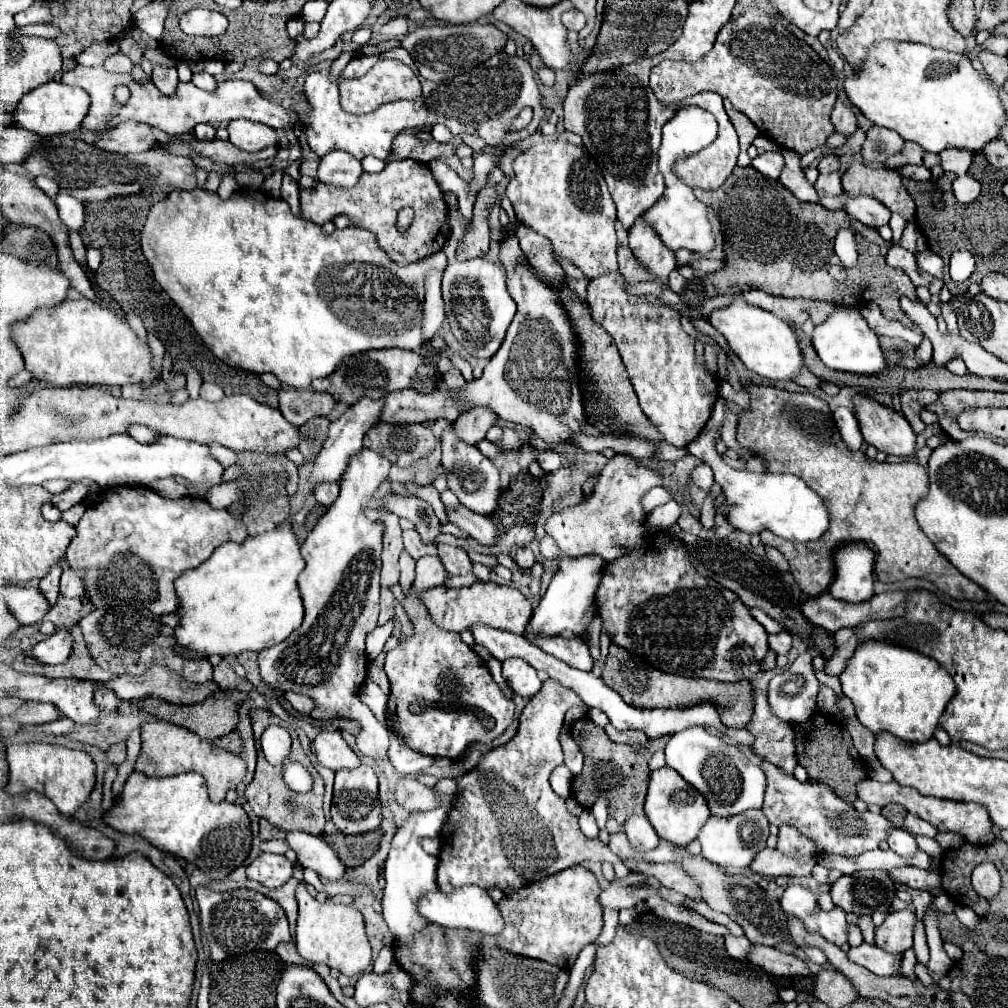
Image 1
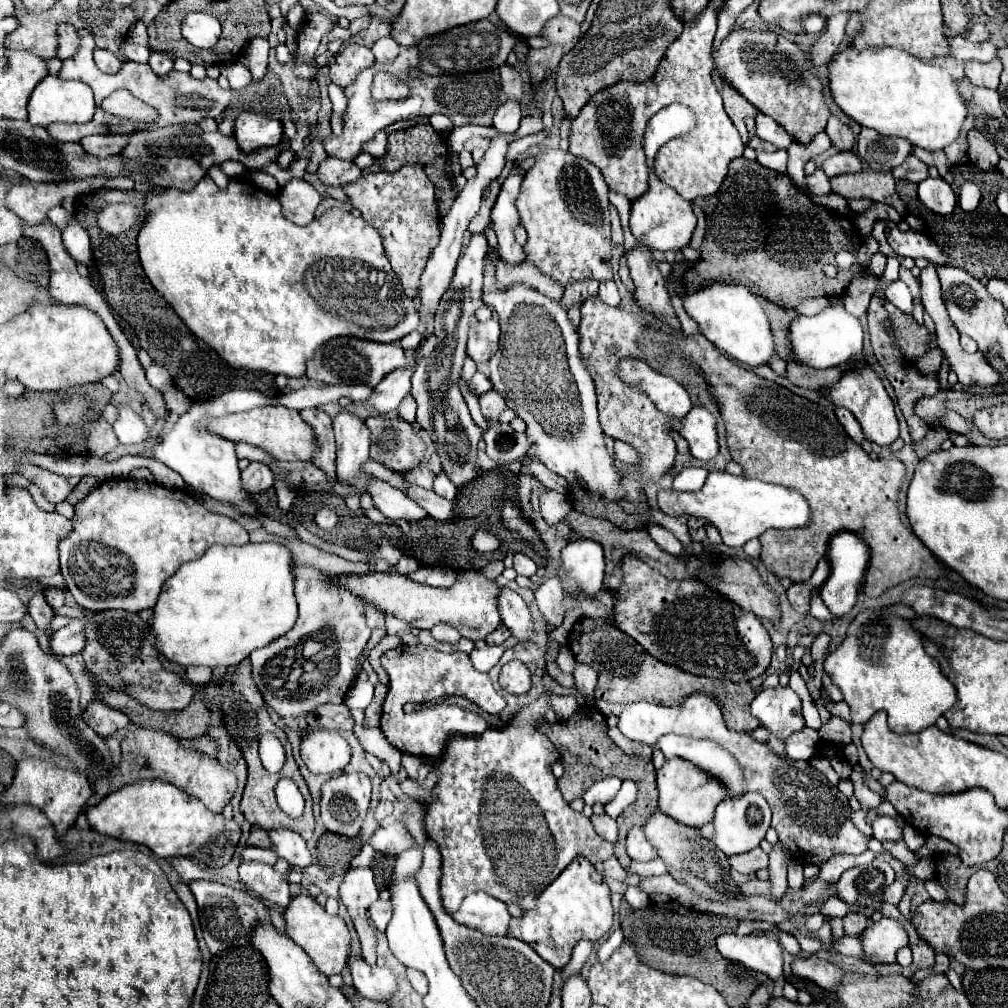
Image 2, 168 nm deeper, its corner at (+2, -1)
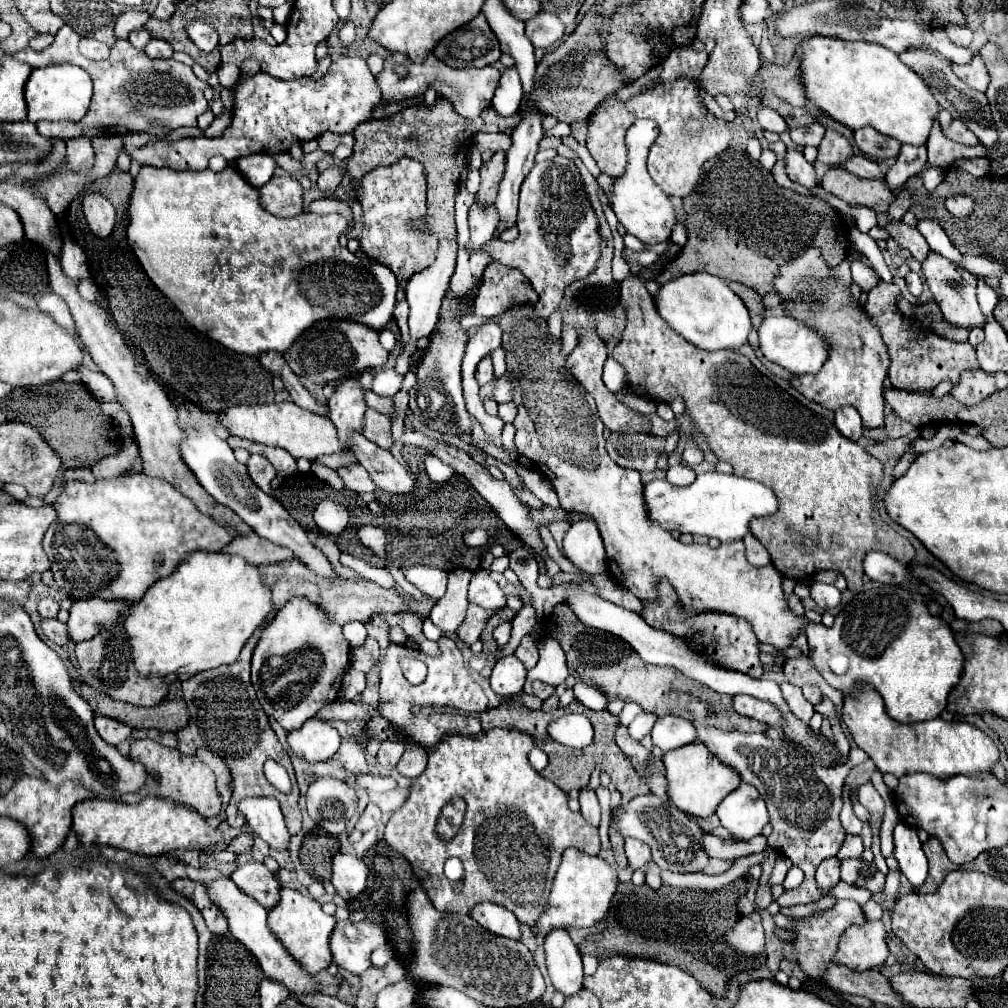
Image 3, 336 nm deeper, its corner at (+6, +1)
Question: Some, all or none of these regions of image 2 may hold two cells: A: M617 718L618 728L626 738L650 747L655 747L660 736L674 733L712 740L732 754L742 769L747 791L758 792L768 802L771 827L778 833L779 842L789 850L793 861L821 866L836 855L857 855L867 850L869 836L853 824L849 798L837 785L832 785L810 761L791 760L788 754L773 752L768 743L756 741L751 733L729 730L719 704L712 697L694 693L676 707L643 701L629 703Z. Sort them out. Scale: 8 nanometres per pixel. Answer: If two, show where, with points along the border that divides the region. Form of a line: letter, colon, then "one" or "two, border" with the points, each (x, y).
A: one

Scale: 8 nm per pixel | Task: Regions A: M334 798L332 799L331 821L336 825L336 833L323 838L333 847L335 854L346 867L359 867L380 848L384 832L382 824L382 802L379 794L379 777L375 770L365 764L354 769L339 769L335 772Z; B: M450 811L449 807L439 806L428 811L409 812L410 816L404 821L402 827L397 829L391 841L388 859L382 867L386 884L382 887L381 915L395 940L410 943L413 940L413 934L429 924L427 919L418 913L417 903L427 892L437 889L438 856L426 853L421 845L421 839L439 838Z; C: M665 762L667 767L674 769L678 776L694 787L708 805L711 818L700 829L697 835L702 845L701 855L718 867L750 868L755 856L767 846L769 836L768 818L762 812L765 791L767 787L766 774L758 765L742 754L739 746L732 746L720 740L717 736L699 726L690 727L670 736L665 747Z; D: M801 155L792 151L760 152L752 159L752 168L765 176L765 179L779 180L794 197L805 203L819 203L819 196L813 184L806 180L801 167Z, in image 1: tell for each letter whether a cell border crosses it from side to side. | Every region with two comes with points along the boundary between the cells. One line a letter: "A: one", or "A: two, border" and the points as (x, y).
A: two, border (380, 828), (355, 834), (345, 834), (338, 830)
B: one
C: two, border (761, 810), (750, 809), (727, 817), (711, 816)
D: two, border (781, 151), (784, 163), (778, 176), (779, 179)

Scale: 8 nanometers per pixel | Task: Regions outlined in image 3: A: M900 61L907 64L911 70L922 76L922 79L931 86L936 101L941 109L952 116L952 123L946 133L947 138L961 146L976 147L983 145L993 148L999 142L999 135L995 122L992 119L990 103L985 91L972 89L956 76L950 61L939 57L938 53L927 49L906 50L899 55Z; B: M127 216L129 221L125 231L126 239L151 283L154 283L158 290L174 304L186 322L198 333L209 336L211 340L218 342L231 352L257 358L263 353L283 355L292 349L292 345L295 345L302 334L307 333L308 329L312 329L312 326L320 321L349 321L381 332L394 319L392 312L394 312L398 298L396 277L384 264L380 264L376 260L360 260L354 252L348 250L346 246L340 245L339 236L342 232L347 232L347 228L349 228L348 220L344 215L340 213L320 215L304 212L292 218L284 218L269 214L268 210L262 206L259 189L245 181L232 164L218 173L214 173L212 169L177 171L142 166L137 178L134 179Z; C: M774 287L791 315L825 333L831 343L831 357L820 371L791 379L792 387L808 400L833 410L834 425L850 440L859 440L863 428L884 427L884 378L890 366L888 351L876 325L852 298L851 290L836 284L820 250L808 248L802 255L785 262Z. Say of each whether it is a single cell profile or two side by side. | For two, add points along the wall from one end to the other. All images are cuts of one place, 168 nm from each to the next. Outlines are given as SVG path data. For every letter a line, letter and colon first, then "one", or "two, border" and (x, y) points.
A: two, border (953, 119), (959, 119), (977, 137), (981, 144)
B: one
C: two, border (834, 411), (841, 405), (850, 405), (859, 414), (863, 427)

